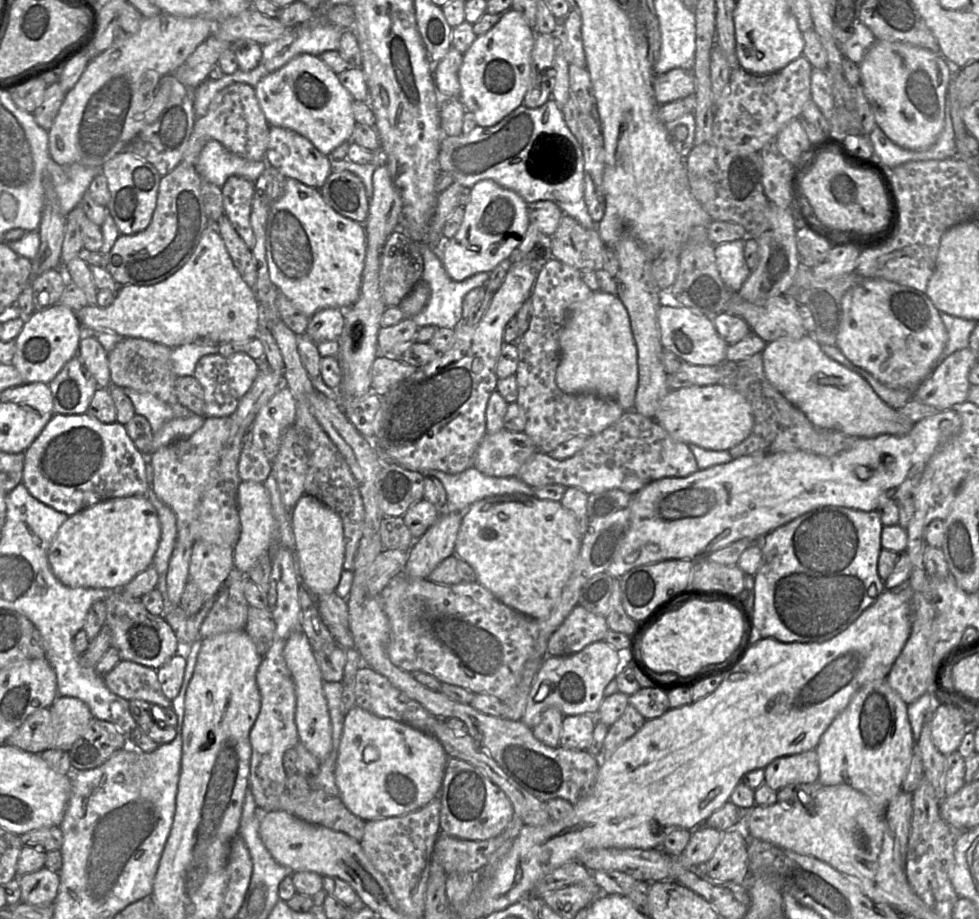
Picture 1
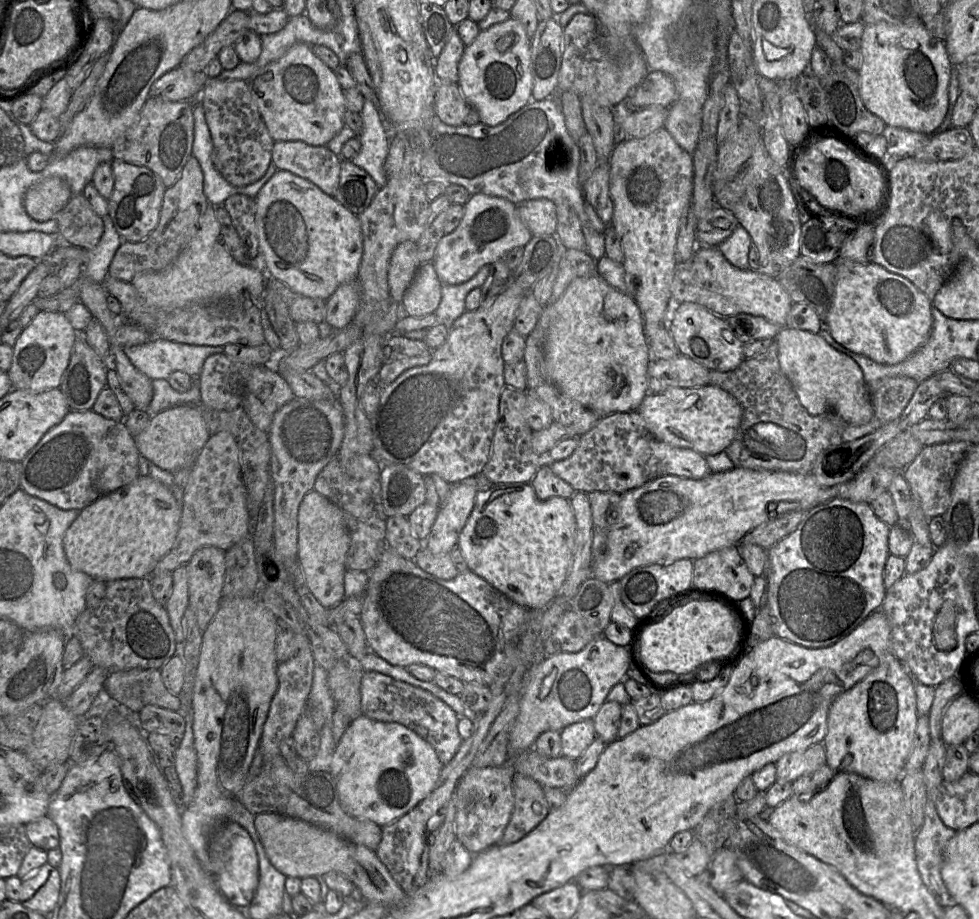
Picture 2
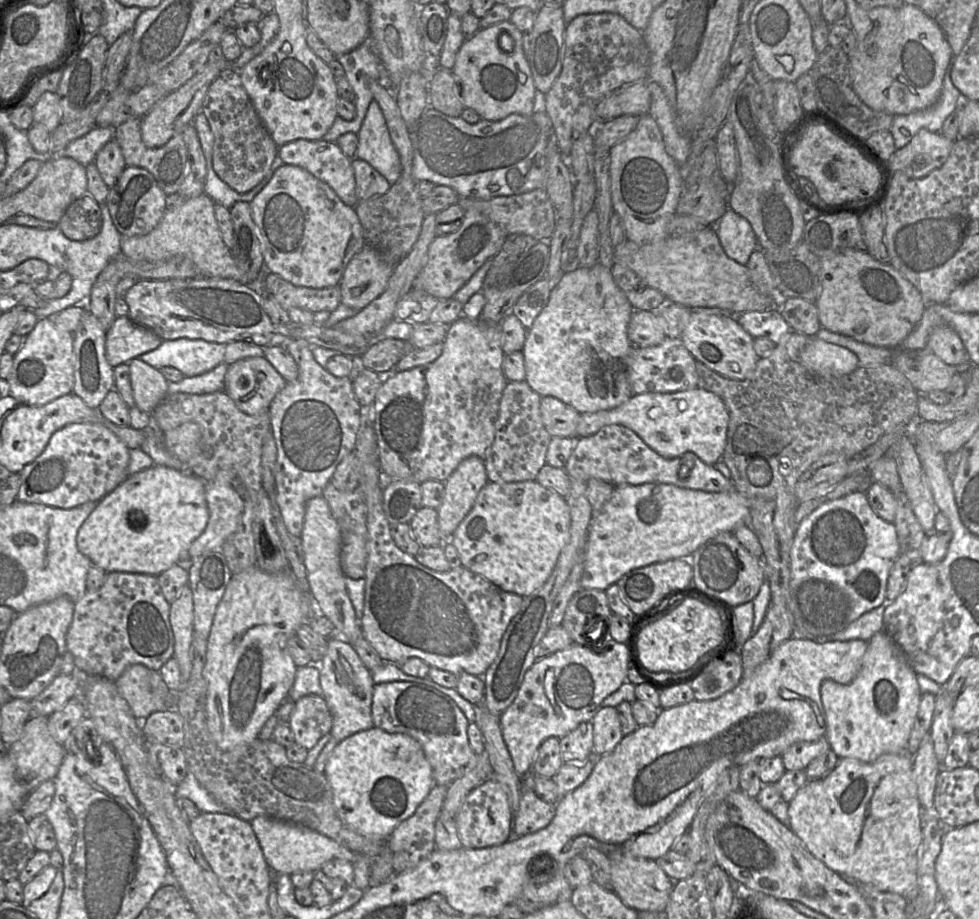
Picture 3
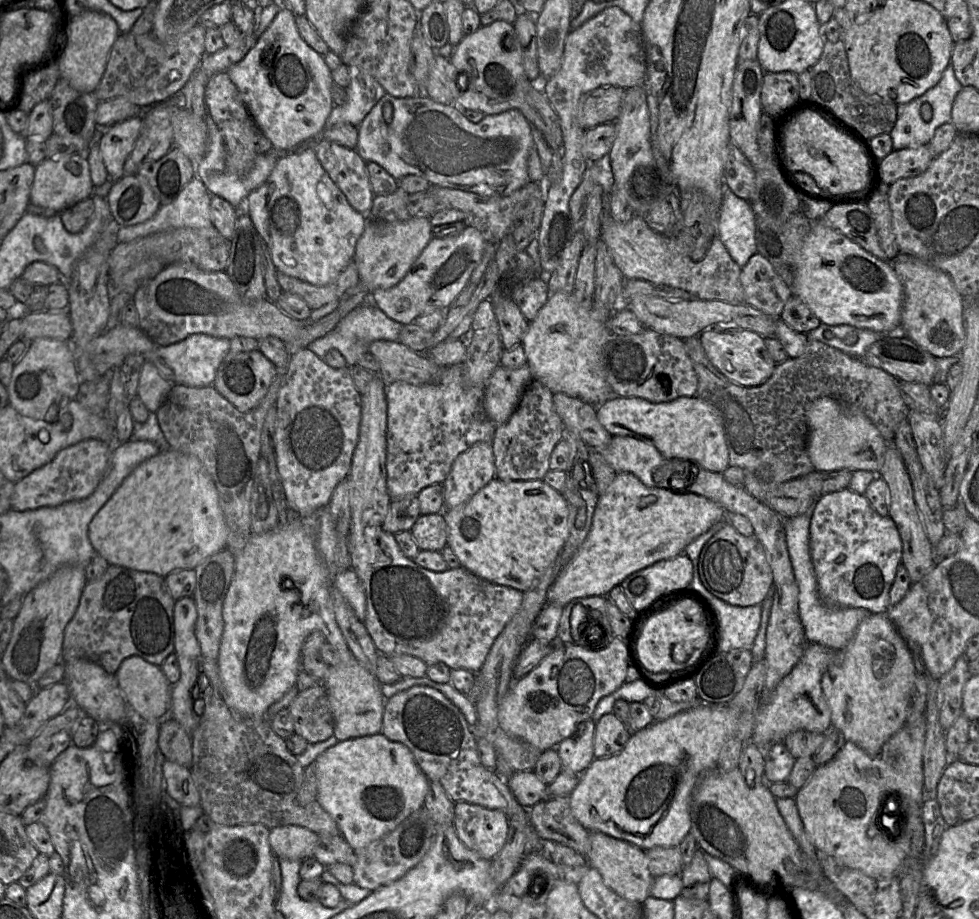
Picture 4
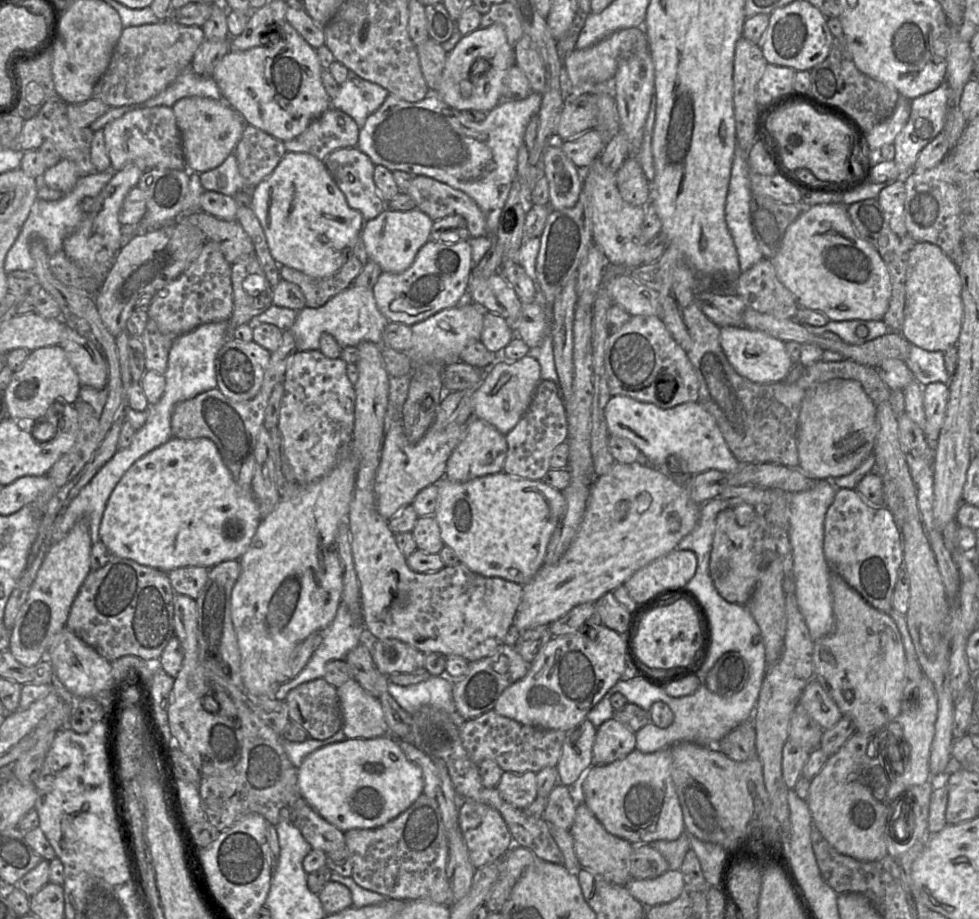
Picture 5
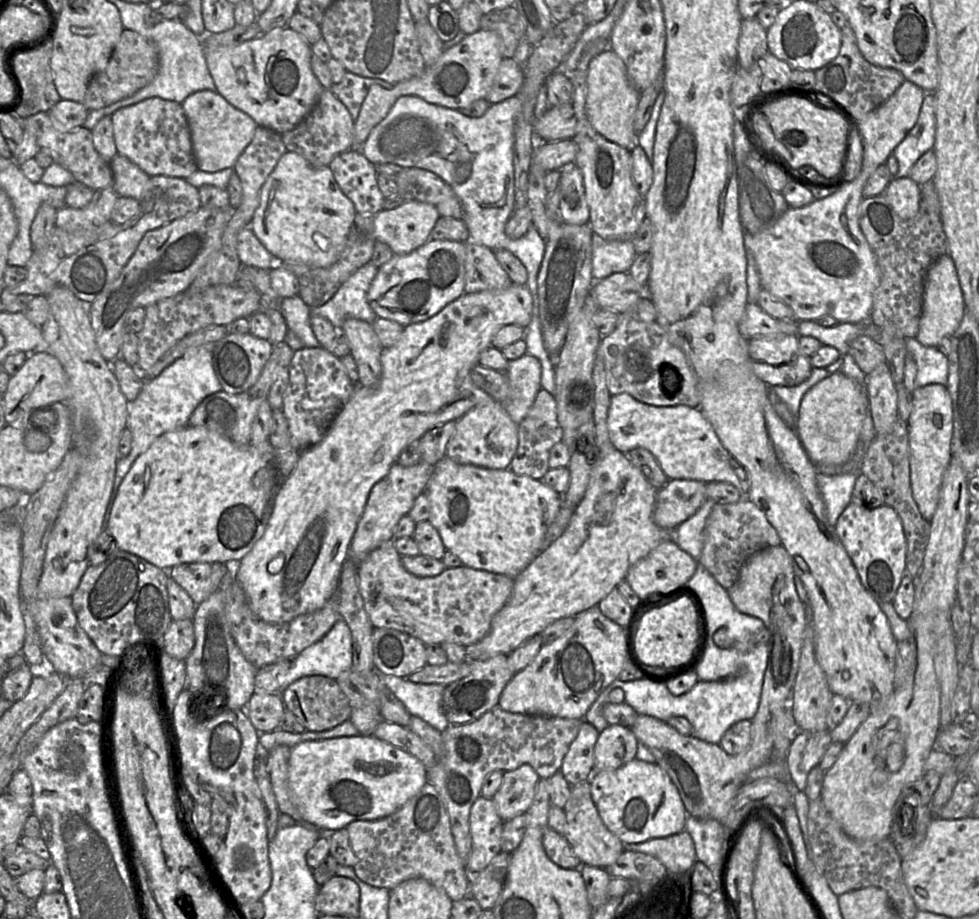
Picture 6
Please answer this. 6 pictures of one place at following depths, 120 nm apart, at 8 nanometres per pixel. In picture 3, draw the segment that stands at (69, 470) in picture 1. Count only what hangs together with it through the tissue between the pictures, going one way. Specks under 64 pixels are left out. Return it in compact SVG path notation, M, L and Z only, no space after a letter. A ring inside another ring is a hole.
M68 424L54 432L44 451L21 470L17 499L62 509L99 502L127 479L129 462L130 449L104 424Z

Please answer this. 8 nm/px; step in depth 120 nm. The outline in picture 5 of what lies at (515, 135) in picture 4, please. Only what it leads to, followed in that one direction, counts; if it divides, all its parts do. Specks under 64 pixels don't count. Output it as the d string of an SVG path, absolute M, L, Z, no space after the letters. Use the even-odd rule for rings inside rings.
M349 70L347 79L344 81L344 83L340 85L338 94L331 99L330 106L349 115L360 127L357 148L364 154L366 154L371 159L374 165L384 166L391 172L399 170L412 174L413 176L427 176L444 184L447 184L454 189L458 189L464 192L476 202L476 204L484 214L486 218L486 230L488 236L494 236L498 227L502 210L509 196L512 183L517 177L518 151L524 142L524 134L527 125L533 117L539 114L541 104L542 95L532 92L527 98L523 100L501 101L494 109L492 109L488 113L488 116L485 120L481 122L474 122L466 116L465 112L454 109L443 102L437 96L437 94L430 94L426 98L418 102L408 102L397 98L395 95L390 94L385 88L381 87L380 85L367 81L358 76L353 71Z

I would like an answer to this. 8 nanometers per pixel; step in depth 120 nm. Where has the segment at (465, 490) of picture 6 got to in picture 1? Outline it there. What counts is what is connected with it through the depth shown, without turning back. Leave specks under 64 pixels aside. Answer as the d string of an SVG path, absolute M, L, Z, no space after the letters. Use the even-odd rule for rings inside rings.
M523 493L495 495L476 501L463 513L455 543L455 555L465 560L474 569L477 582L489 590L498 600L536 620L544 620L551 614L574 570L575 562L580 554L582 538L575 516L558 501L541 500L535 495L529 496Z

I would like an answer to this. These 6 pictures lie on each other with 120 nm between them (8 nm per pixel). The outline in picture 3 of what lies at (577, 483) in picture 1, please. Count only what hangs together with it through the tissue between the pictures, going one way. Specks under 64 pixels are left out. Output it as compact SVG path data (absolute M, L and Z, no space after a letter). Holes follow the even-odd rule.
M618 424L605 426L592 436L576 439L564 470L571 478L587 482L593 478L600 479L615 487L663 483L705 492L734 489L730 478L726 478L715 466L704 463L694 453L687 452L676 458L664 458L631 429Z

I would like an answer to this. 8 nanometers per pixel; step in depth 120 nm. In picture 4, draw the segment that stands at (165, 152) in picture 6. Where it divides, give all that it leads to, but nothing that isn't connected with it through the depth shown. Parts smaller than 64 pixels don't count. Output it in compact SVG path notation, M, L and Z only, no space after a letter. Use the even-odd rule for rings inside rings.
M135 116L109 128L99 142L109 178L116 182L124 176L124 164L140 134L142 116Z

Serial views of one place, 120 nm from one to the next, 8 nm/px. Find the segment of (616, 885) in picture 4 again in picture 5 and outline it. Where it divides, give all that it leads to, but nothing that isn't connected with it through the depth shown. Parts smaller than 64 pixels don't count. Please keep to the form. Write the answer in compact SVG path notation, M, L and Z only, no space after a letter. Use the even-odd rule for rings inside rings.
M583 801L577 804L575 818L570 832L580 866L603 876L607 881L617 885L625 885L631 880L629 861L634 845L625 839L607 832Z

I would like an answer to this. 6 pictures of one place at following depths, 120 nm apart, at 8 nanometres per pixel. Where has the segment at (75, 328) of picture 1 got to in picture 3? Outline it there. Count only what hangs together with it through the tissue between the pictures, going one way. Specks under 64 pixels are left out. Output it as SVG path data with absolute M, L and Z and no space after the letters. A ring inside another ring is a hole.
M49 317L38 319L33 330L14 355L13 366L4 383L5 393L29 405L45 405L65 394L74 386L73 333L58 328Z

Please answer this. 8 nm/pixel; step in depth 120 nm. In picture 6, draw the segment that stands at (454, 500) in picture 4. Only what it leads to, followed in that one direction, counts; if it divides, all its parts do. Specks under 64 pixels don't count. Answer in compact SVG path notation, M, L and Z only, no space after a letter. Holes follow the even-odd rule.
M496 400L479 404L456 421L456 429L446 450L446 457L459 464L489 469L508 469L518 447L518 424Z

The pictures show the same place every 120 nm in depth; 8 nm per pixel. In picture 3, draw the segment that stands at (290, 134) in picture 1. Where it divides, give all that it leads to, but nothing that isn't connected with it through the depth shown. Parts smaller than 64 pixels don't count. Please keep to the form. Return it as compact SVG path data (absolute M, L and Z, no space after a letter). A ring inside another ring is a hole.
M297 139L279 147L277 155L282 159L284 164L301 167L328 184L346 205L353 208L357 205L355 176L351 159L343 154L336 142L327 142L322 139Z

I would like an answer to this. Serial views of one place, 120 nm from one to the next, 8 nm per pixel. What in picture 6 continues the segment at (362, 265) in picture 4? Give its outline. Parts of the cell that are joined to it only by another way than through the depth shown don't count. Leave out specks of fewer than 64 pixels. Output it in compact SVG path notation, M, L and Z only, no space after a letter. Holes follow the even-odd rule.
M405 201L391 210L374 215L377 241L386 243L394 255L406 255L424 245L440 218L437 208L429 203Z

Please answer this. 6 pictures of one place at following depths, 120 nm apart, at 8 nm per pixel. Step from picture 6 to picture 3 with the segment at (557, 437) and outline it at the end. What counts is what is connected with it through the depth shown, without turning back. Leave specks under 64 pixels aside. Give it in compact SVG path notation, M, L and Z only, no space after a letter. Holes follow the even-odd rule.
M525 381L507 382L500 401L496 433L485 460L488 481L496 483L534 481L546 464L552 437L546 431L540 413L541 396Z

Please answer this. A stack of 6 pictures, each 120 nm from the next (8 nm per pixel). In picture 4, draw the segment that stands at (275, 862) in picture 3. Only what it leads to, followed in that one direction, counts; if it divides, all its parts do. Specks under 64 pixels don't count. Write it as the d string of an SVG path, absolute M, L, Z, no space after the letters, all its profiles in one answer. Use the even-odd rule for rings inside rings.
M297 825L278 826L269 832L270 847L278 859L303 861L312 857L318 838L317 833Z

